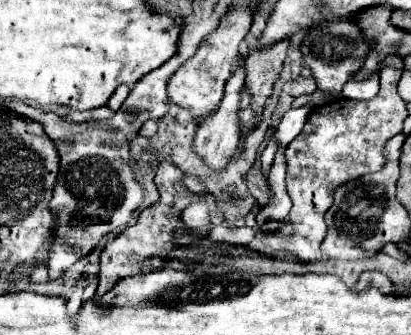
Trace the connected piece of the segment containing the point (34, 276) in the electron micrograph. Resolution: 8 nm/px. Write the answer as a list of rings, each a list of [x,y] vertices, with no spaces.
[[[39,262],[31,272],[31,280],[36,283],[45,283],[49,280],[48,268],[45,262]]]

